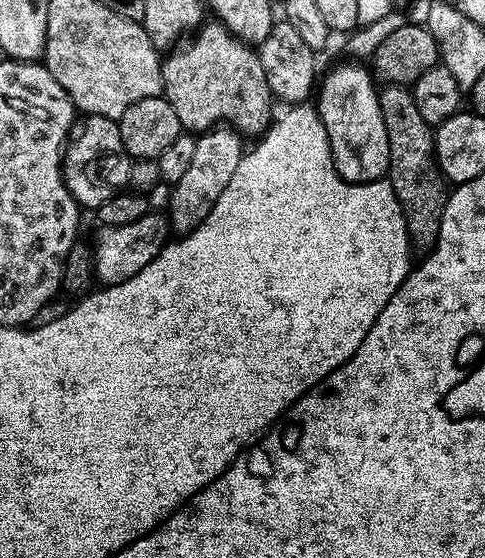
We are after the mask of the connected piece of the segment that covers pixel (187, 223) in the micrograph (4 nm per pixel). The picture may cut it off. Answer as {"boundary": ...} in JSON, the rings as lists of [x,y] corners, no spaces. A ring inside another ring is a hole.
{"boundary":[[[215,125],[195,138],[192,161],[178,183],[173,184],[170,195],[168,223],[178,233],[191,231],[202,225],[204,217],[210,215],[212,205],[218,202],[218,195],[224,193],[229,183],[234,182],[236,169],[242,166],[244,147],[243,136],[229,125]]]}

